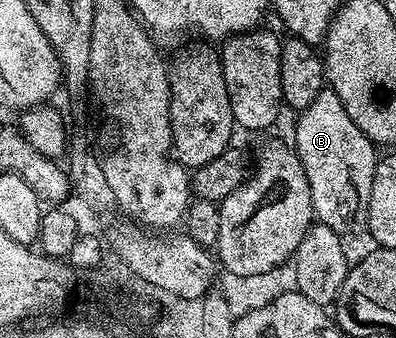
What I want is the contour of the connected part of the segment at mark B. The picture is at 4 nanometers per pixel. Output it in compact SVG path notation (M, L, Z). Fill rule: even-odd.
M328 89L321 91L296 118L297 128L291 143L307 173L307 185L311 185L316 222L327 225L342 237L364 236L369 229L367 209L371 201L371 181L375 181L378 148L365 136L363 129L347 117L343 101Z

